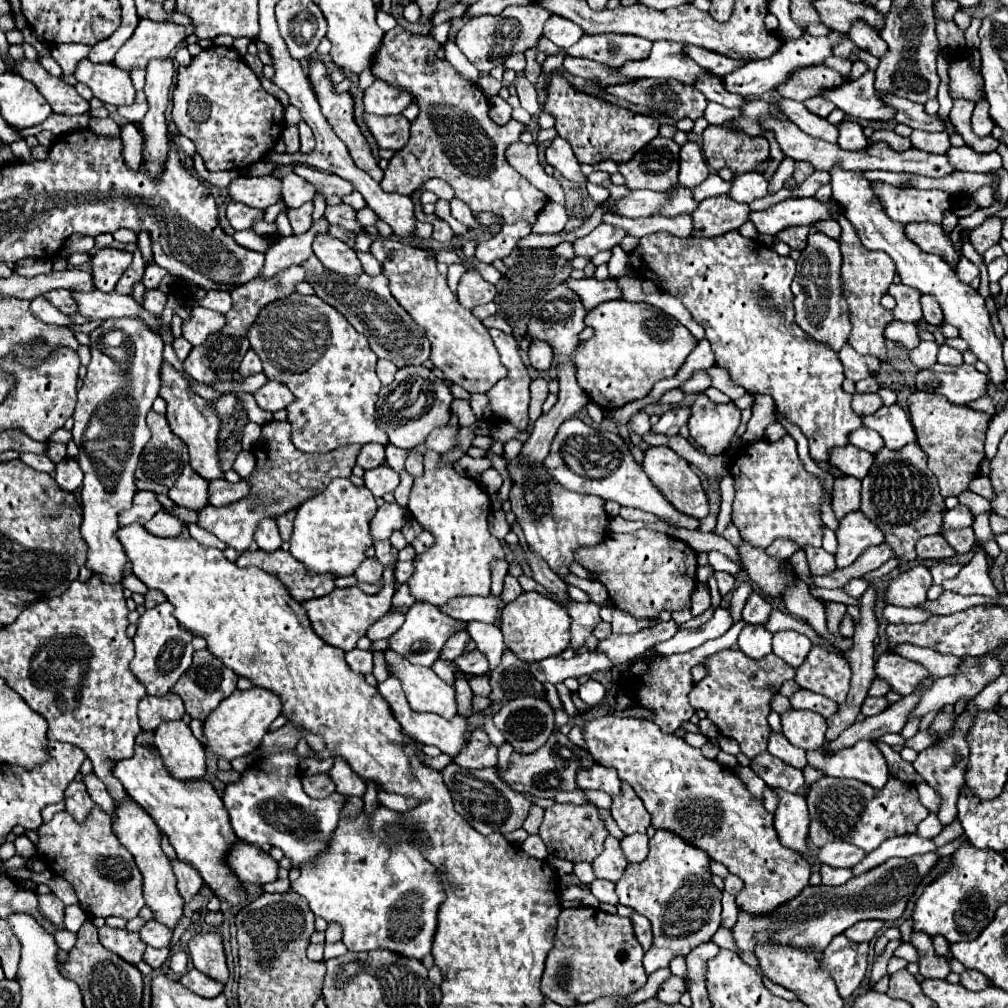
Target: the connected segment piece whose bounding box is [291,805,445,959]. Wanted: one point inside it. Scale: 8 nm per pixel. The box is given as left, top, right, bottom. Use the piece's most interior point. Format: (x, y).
(382, 892)

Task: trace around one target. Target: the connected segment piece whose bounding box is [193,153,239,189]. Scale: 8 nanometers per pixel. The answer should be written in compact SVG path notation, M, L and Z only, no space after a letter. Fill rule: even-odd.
M199 153L193 155L193 163L195 163L197 175L199 175L207 185L211 185L211 187L223 189L223 187L227 187L227 185L231 183L231 179L235 179L235 177L239 175L237 171L217 171L217 173L211 173L211 171L203 165L203 159L201 159Z

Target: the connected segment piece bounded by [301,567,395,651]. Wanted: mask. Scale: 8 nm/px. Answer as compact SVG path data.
M385 567L382 580L384 582L381 591L377 595L365 595L359 587L347 587L347 589L335 589L325 597L303 601L303 609L307 611L307 617L313 625L313 631L329 645L339 647L343 651L355 649L355 643L365 635L367 627L373 625L379 617L383 617L391 609L391 597L395 593L395 581L393 569Z

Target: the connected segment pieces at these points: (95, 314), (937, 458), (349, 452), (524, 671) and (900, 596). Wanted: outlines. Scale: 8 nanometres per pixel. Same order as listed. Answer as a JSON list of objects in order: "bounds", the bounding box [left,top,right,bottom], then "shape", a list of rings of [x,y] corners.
[{"bounds":[71,291,161,331],"shape":[[[71,291],[73,301],[77,303],[77,313],[83,315],[87,321],[97,319],[117,319],[117,317],[131,317],[139,315],[153,327],[153,331],[161,331],[161,319],[149,315],[145,309],[141,309],[131,295],[119,295],[119,293],[103,293],[103,291]]]},{"bounds":[907,391,989,497],"shape":[[[911,391],[907,405],[911,423],[917,433],[917,443],[929,457],[929,469],[939,481],[941,495],[957,497],[963,491],[969,491],[969,483],[979,475],[979,465],[985,459],[983,443],[989,415],[975,411],[967,405],[965,407],[951,405],[945,397],[927,391]]]},{"bounds":[197,421,361,553],"shape":[[[271,421],[263,425],[261,437],[253,445],[253,455],[259,461],[253,475],[249,477],[251,483],[249,497],[223,507],[213,505],[203,507],[199,511],[197,525],[241,553],[251,545],[259,519],[263,517],[275,519],[285,511],[297,509],[301,503],[305,503],[305,499],[319,495],[335,477],[351,477],[351,469],[355,467],[359,451],[361,445],[345,445],[329,453],[303,453],[291,443],[291,425],[287,421]]]},{"bounds":[489,649,545,707],"shape":[[[505,649],[501,663],[489,673],[491,707],[503,705],[517,697],[543,697],[545,687],[533,677],[529,665],[513,651]]]},{"bounds":[887,565,933,607],"shape":[[[917,565],[889,583],[887,603],[897,607],[921,607],[927,601],[927,591],[931,585],[933,577],[929,569]]]}]

